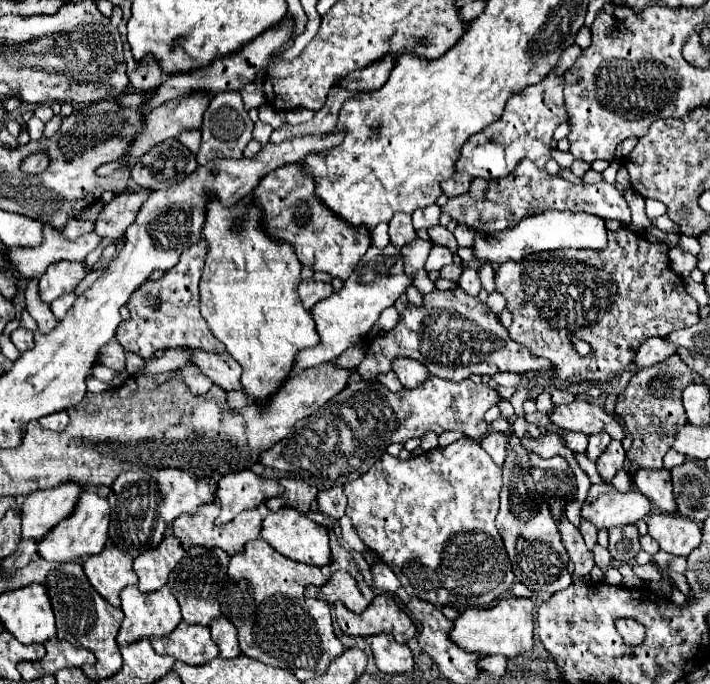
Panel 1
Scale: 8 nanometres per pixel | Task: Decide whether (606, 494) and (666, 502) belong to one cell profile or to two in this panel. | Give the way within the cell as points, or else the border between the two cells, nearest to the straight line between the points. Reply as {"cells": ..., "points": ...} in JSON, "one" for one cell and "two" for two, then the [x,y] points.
{"cells":"two","points":[[640,468],[635,472],[634,483],[636,484],[638,491],[641,491],[646,497],[650,498],[650,501],[653,503],[653,506],[655,508]]}

